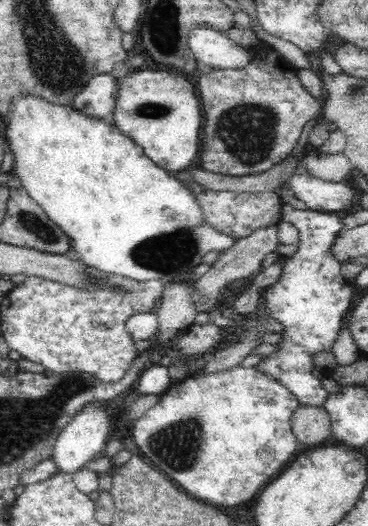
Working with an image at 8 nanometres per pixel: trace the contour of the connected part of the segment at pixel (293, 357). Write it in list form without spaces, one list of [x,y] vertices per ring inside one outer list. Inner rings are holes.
[[[290,202],[281,206],[282,219],[291,222],[299,230],[299,242],[292,257],[283,265],[283,277],[273,291],[267,294],[267,306],[274,319],[281,320],[286,328],[286,338],[279,349],[258,365],[268,374],[280,379],[297,397],[301,404],[324,404],[326,390],[311,372],[311,355],[330,351],[340,334],[346,310],[350,308],[352,290],[344,286],[340,274],[341,261],[334,252],[336,239],[343,229],[344,216],[322,210],[300,210]]]

